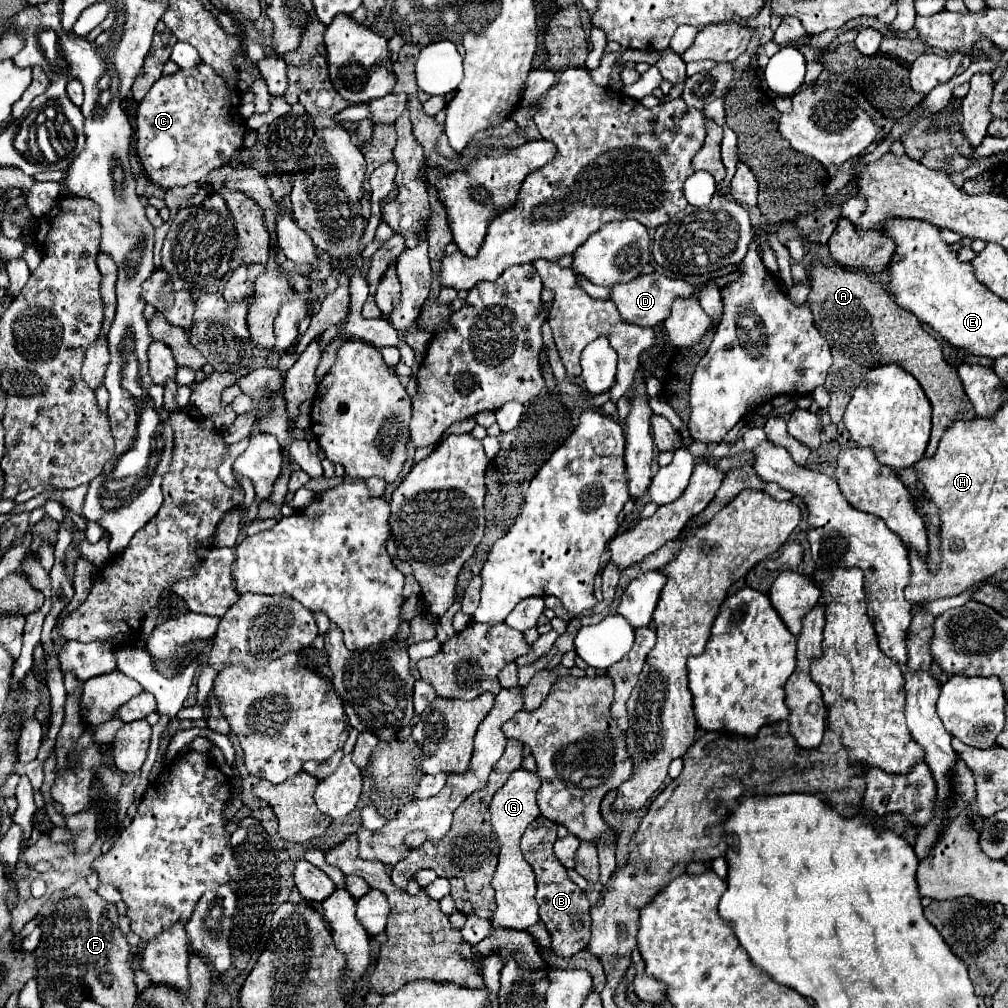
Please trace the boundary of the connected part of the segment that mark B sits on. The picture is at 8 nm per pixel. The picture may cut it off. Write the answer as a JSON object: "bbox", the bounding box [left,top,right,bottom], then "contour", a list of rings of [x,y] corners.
{"bbox":[521,816,591,956],"contour":[[[539,816],[535,818],[523,838],[521,838],[521,850],[525,860],[531,864],[533,872],[537,874],[537,904],[539,904],[539,918],[545,924],[547,932],[551,934],[551,950],[559,956],[571,956],[589,944],[591,934],[591,918],[589,918],[589,900],[587,894],[567,876],[567,868],[555,858],[553,844],[557,840],[555,822]]]}

